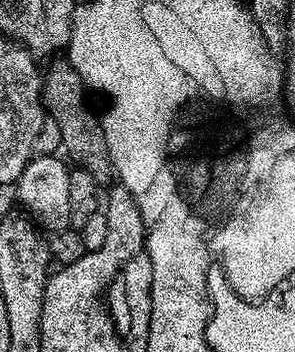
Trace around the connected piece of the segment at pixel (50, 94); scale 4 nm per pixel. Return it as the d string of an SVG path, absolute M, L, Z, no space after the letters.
M56 58L49 64L52 65L45 67L42 72L42 99L46 116L53 119L58 126L63 151L68 151L67 159L75 167L86 169L101 186L107 185L108 175L111 177L114 169L100 117L95 111L92 113L92 108L88 105L90 93L85 88L78 70L74 70L68 59Z

